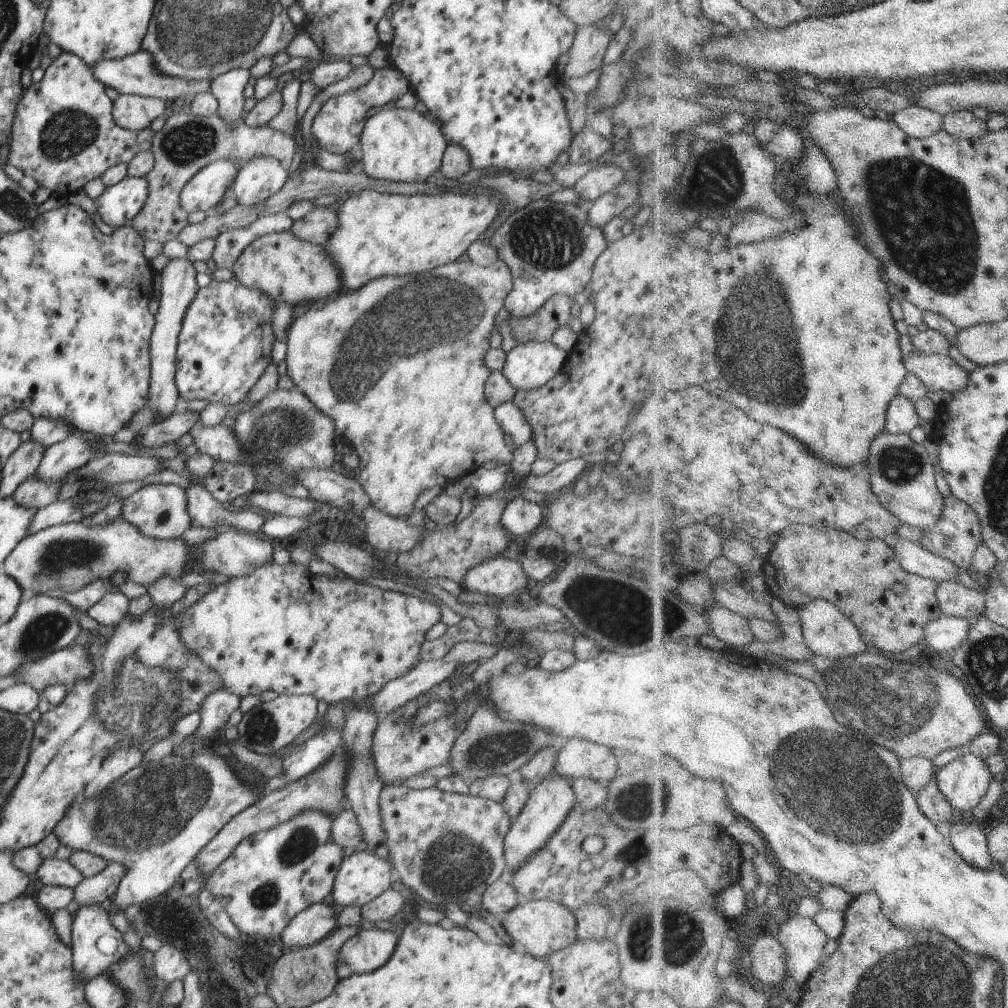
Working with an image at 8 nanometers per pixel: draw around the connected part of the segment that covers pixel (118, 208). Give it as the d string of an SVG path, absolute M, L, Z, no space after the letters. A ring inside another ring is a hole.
M126 176L106 187L93 201L102 220L116 229L130 224L136 214L141 212L149 192L145 177Z

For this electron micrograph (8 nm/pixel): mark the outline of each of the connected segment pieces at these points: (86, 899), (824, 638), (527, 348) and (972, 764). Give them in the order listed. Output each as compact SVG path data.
M116 860L109 861L102 872L98 872L98 875L91 878L84 878L73 889L73 900L76 900L80 906L102 905L106 898L112 898L116 893L124 874L126 874L126 870L124 870L124 866L120 862Z
M828 600L812 602L810 606L804 606L799 610L802 620L802 629L805 644L814 653L814 656L824 656L830 660L848 659L852 656L860 656L871 648L864 639L856 622L847 616L836 604Z
M550 340L518 343L507 353L501 374L515 390L537 390L562 370L567 356Z
M973 753L962 755L939 770L938 784L954 810L971 813L988 796L994 782L991 767Z

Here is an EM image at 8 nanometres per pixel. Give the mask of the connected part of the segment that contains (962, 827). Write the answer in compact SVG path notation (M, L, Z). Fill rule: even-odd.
M956 819L951 828L950 842L957 852L967 861L980 870L991 870L999 867L992 858L988 835L978 822L962 822Z

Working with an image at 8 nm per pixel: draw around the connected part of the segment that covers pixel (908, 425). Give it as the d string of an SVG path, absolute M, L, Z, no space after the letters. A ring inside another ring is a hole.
M900 394L888 410L887 431L892 434L910 434L921 424L922 419L916 404Z

